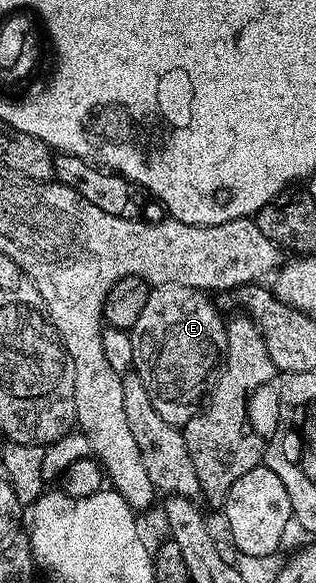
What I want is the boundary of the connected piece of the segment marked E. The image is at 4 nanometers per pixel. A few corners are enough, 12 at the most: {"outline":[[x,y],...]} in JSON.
{"outline":[[149,289],[130,331],[158,416],[202,409],[228,346],[205,291]]}

